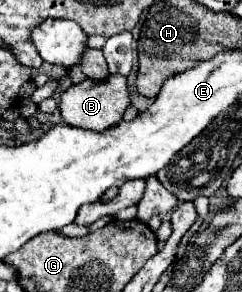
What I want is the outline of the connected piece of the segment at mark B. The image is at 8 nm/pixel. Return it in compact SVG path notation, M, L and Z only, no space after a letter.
M111 75L105 81L83 81L75 83L69 89L65 89L59 97L59 111L61 117L67 125L81 127L81 129L93 129L93 131L103 131L111 125L117 125L129 107L129 91L127 91L127 81L125 77Z

